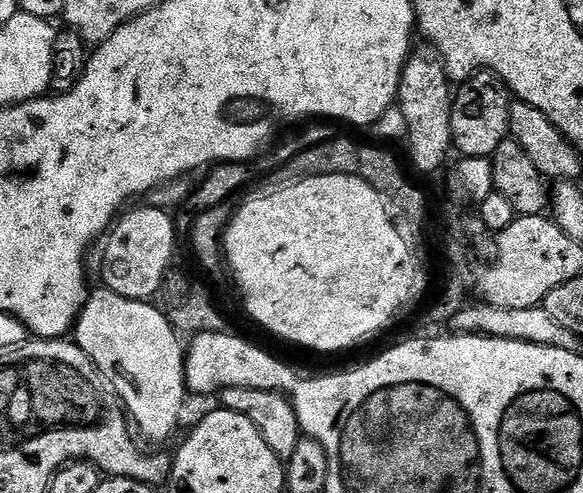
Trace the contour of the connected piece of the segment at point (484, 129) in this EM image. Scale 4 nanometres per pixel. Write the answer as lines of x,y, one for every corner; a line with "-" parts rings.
476,72
456,89
451,110
451,138
453,147
462,157
488,158
495,154
499,142
510,139
509,87
493,72

